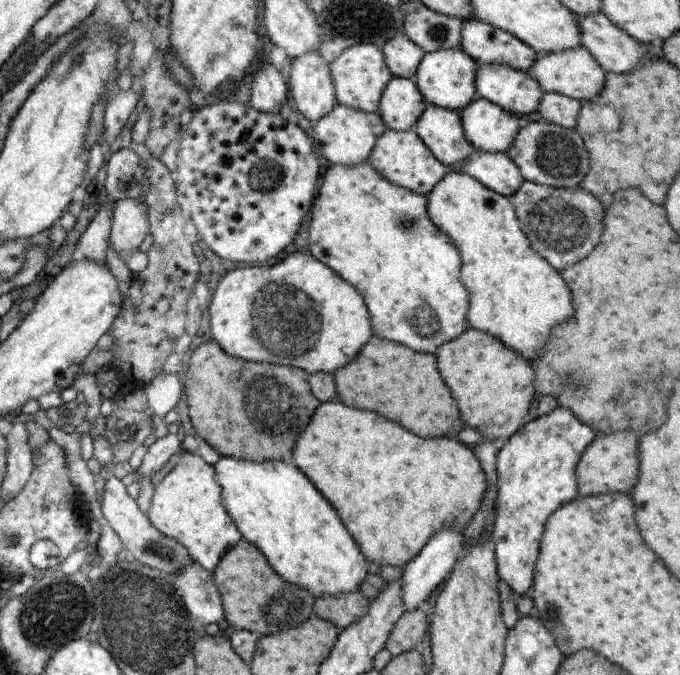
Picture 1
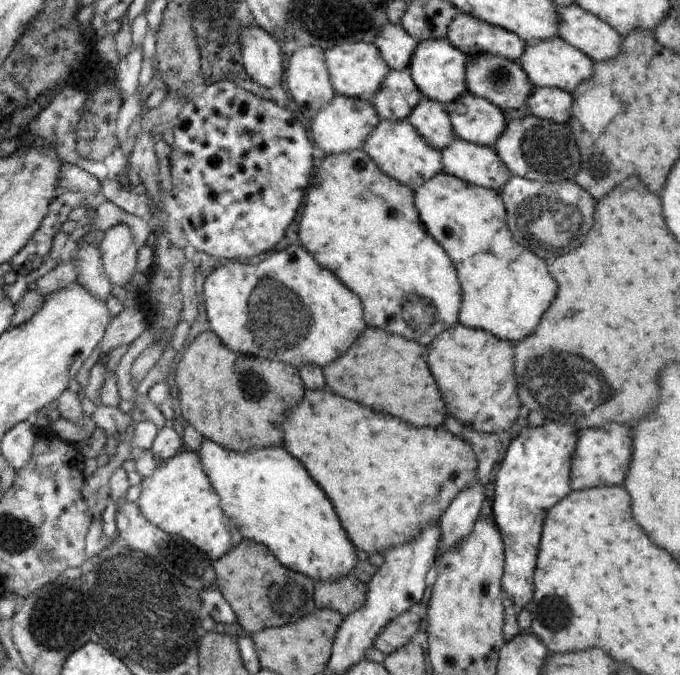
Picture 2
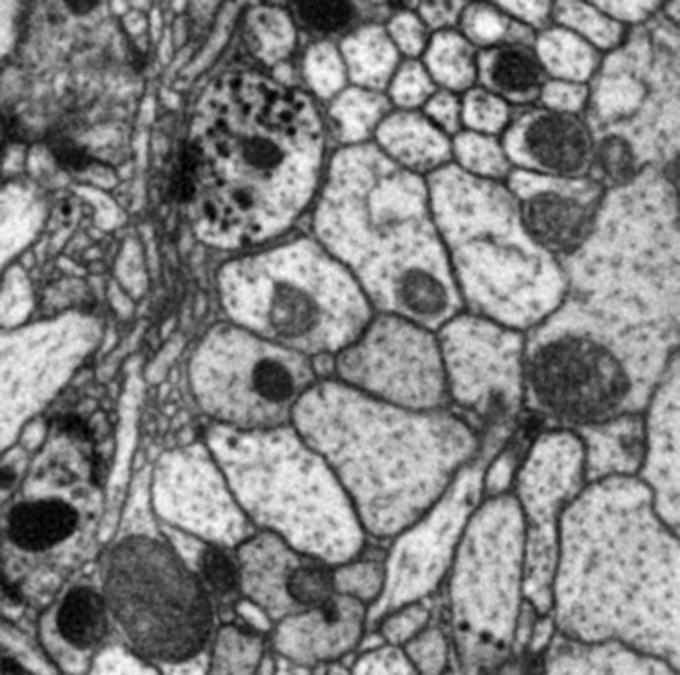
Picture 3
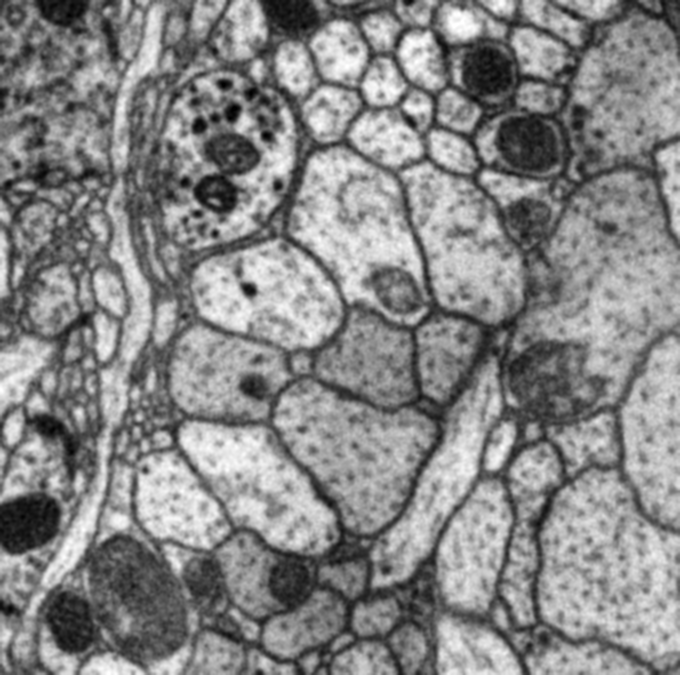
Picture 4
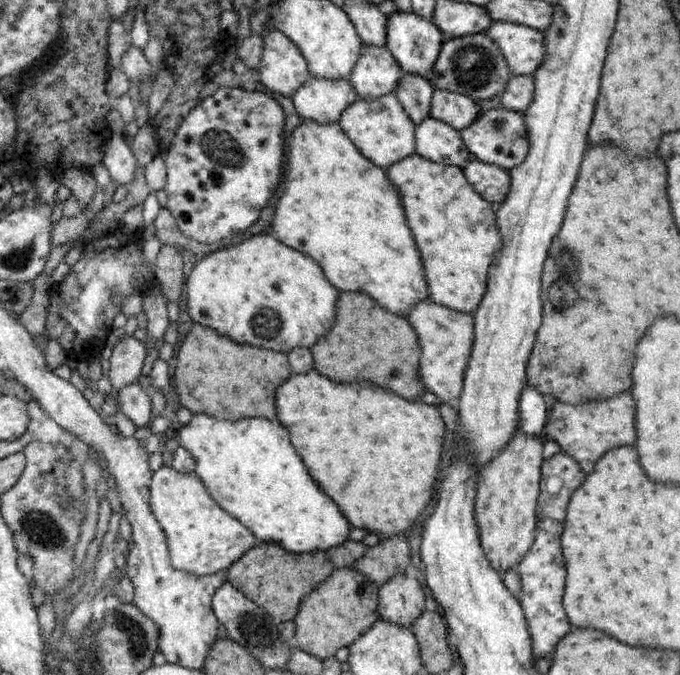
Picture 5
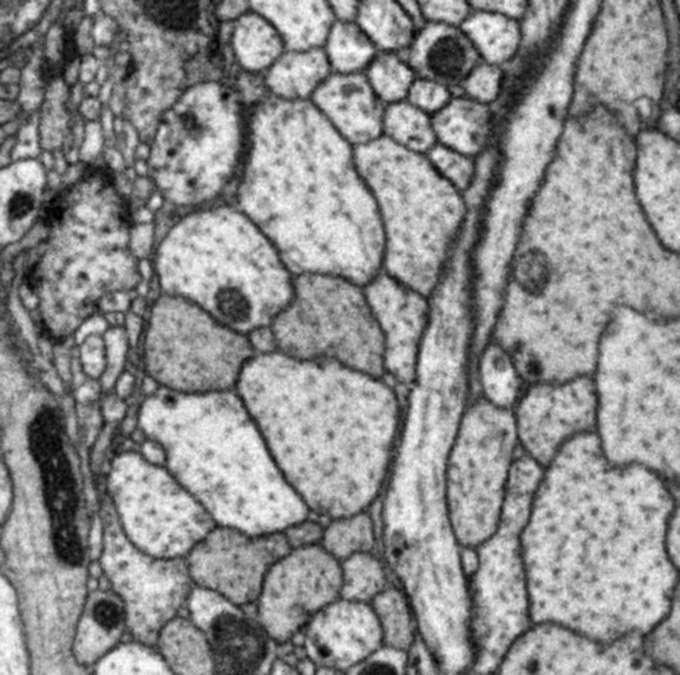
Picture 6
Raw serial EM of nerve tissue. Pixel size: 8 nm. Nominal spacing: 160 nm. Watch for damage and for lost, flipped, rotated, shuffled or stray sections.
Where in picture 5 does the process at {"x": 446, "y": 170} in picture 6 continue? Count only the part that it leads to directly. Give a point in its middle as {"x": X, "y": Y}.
{"x": 492, "y": 182}

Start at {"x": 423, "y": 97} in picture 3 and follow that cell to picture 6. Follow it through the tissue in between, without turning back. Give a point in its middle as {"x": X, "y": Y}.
{"x": 349, "y": 51}

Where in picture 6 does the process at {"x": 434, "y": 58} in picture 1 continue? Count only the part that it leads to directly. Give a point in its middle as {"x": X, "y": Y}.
{"x": 389, "y": 28}

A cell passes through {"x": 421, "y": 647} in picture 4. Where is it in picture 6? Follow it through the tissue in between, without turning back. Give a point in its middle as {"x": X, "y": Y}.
{"x": 392, "y": 608}

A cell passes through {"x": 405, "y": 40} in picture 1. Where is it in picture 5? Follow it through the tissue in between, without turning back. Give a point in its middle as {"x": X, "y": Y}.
{"x": 372, "y": 25}

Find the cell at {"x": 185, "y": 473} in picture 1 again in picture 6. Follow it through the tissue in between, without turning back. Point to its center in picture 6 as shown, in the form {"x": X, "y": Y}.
{"x": 160, "y": 516}

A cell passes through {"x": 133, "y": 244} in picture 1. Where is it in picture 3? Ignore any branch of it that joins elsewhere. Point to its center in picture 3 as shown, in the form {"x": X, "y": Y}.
{"x": 130, "y": 271}

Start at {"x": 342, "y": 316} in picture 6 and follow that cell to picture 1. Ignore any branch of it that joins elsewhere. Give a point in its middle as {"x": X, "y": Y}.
{"x": 387, "y": 377}

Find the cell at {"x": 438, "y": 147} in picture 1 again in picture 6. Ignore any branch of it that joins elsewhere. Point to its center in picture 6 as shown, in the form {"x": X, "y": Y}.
{"x": 392, "y": 80}

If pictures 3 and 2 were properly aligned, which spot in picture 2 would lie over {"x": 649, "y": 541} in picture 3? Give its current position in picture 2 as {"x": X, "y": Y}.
{"x": 632, "y": 544}

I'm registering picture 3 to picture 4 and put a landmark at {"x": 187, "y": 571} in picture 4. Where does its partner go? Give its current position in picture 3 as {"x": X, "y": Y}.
{"x": 204, "y": 566}

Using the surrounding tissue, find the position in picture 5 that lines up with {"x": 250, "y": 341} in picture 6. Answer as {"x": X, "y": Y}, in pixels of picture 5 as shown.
{"x": 275, "y": 354}

